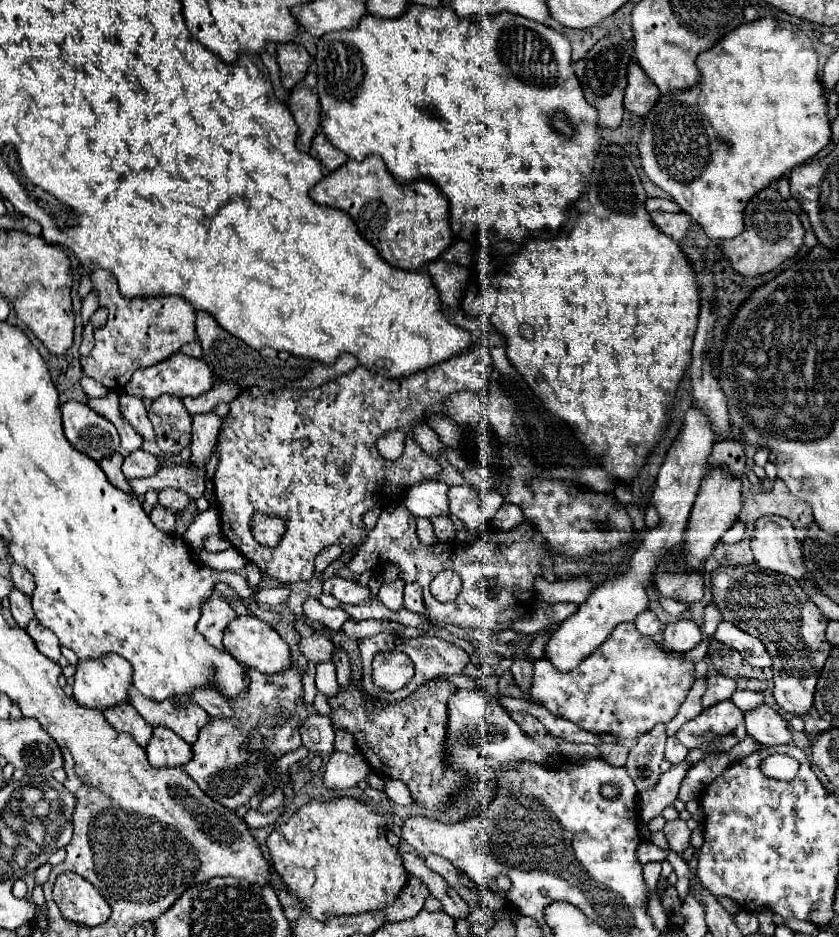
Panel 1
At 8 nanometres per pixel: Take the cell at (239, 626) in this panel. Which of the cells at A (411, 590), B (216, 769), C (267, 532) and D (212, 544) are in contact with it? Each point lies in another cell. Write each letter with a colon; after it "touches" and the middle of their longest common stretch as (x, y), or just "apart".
A: apart
B: touches (269, 674)
C: apart
D: apart

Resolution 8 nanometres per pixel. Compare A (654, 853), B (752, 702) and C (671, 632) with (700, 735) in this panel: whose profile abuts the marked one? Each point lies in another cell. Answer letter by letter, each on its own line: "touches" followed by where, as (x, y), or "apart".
A: apart
B: touches (737, 706)
C: apart

